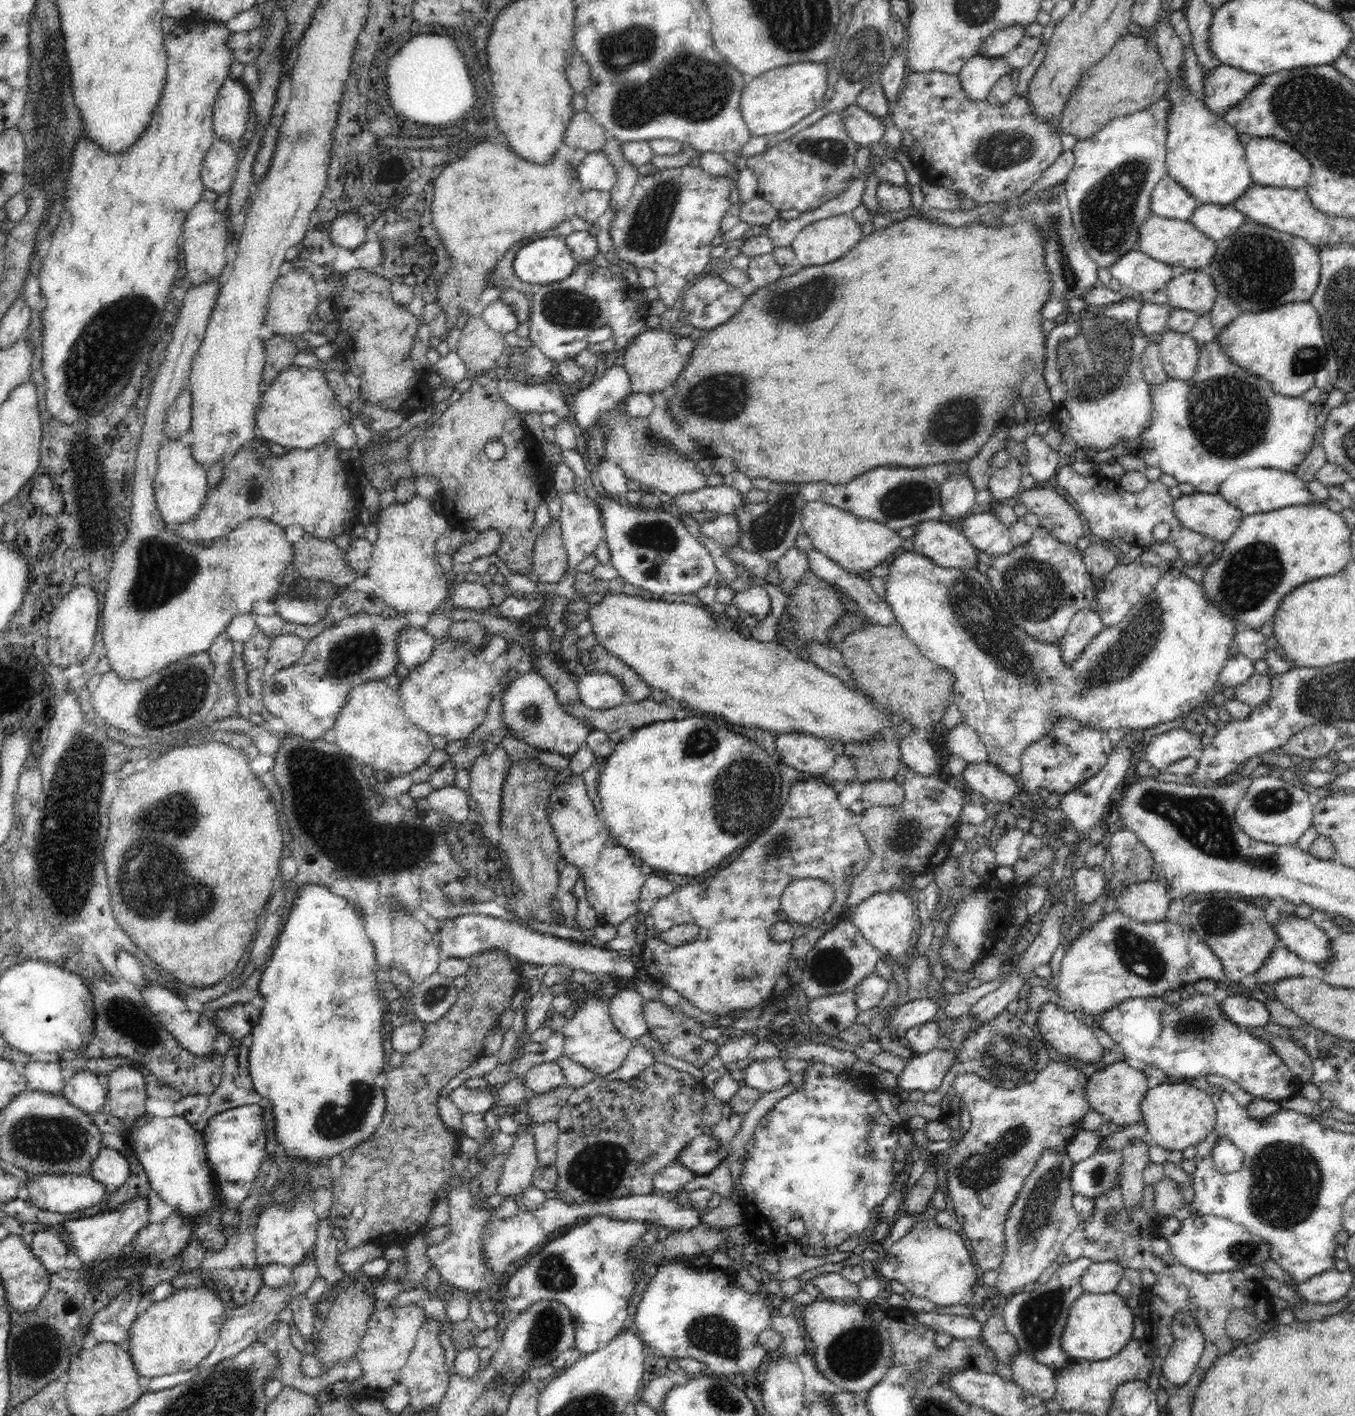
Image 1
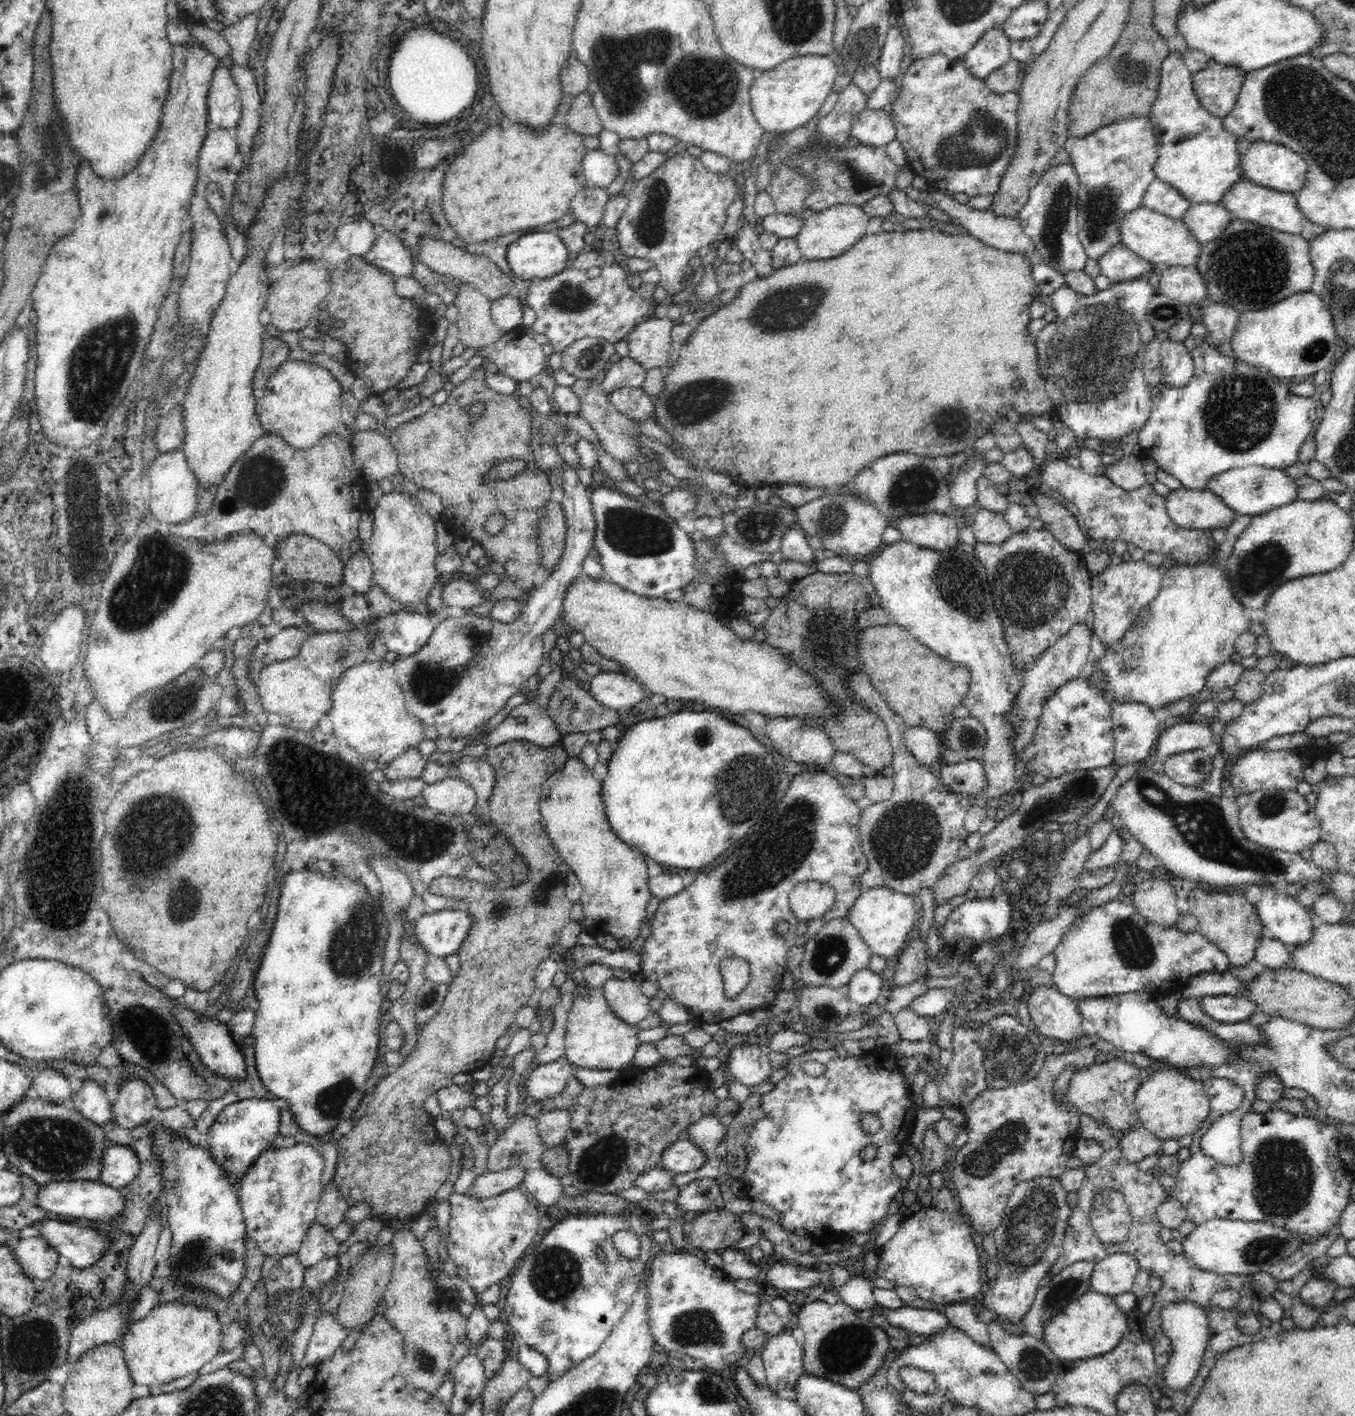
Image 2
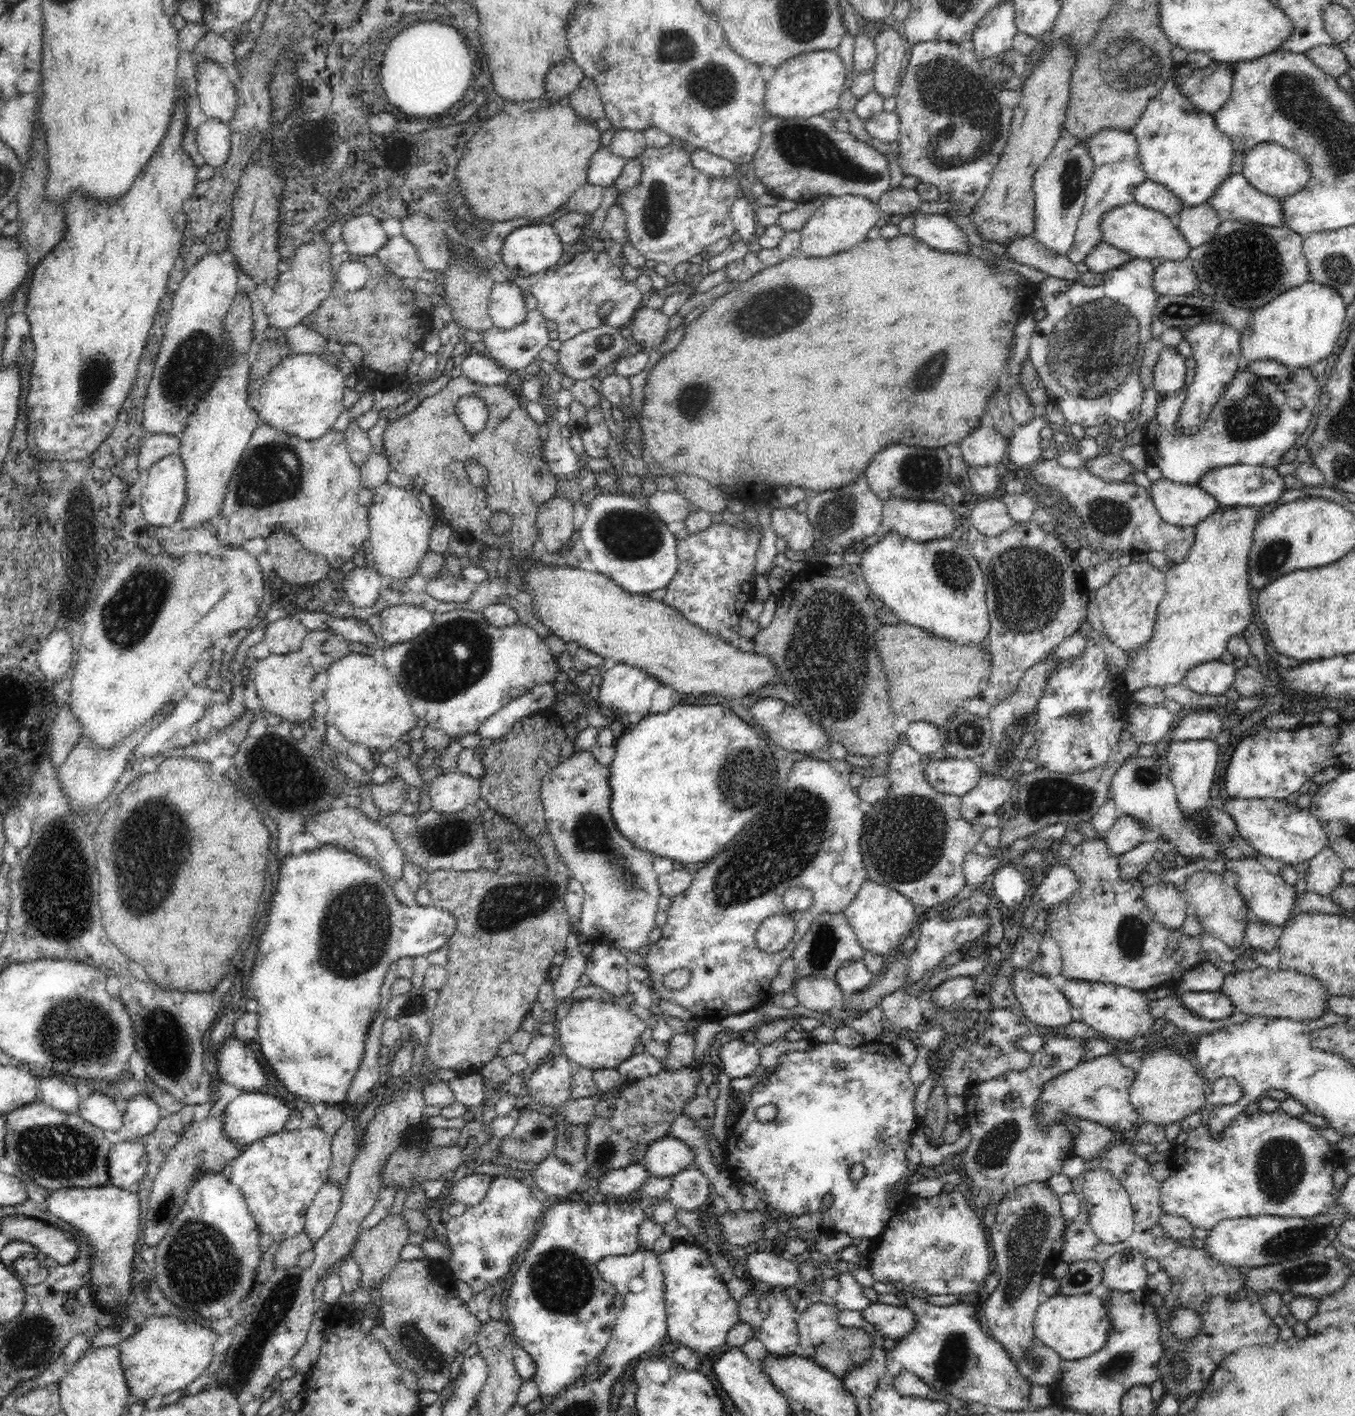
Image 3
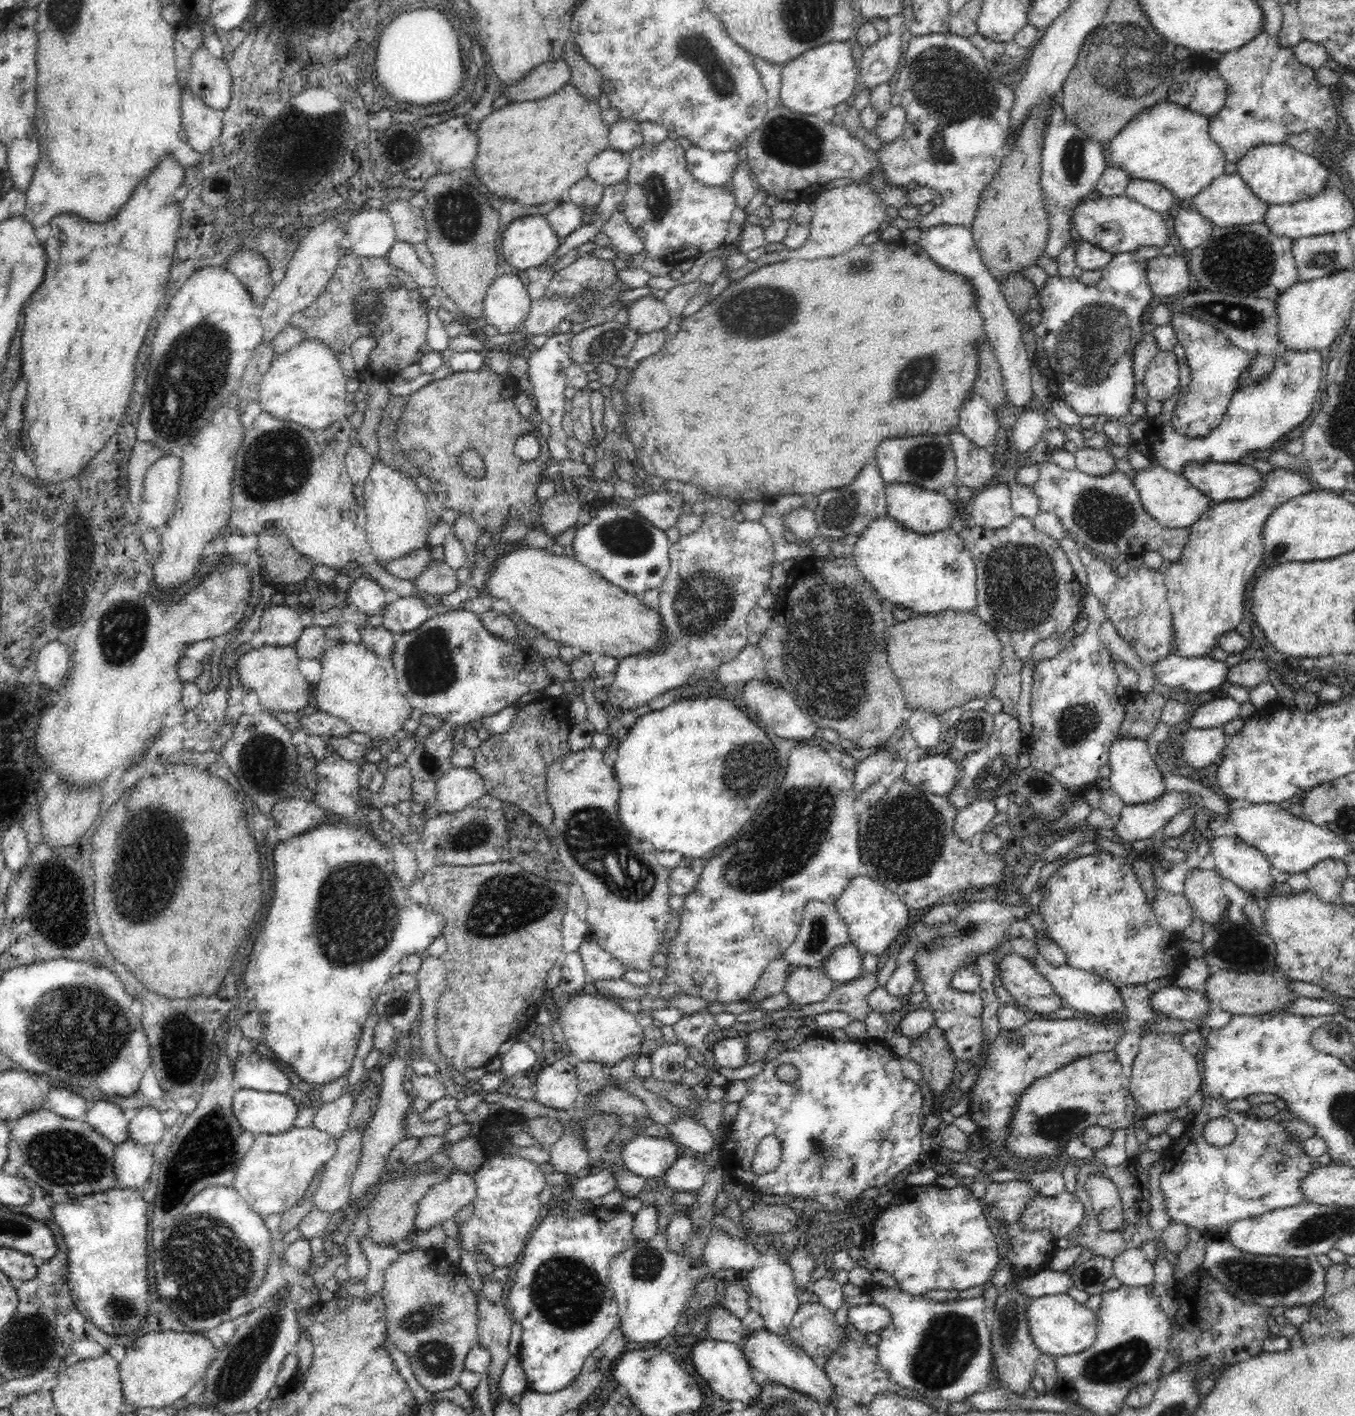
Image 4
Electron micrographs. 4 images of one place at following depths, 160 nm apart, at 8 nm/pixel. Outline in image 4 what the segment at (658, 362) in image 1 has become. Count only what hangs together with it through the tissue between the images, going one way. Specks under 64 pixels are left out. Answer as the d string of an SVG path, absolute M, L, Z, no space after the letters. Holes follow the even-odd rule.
M650 294L635 300L627 313L629 327L639 335L665 329L672 320L663 300Z

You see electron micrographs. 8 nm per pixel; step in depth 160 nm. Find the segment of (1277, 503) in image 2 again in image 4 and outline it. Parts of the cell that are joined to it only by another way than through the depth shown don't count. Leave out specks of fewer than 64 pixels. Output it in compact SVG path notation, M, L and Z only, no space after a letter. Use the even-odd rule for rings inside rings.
M1191 463L1183 466L1182 476L1213 503L1254 496L1264 486L1264 474L1252 465L1240 463Z

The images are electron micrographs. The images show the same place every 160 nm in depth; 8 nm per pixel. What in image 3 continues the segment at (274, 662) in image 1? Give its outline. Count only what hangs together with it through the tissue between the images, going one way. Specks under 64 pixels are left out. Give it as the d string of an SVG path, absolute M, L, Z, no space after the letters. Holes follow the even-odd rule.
M290 616L274 622L268 622L265 626L264 640L271 653L283 655L296 652L304 642L309 630L300 619Z

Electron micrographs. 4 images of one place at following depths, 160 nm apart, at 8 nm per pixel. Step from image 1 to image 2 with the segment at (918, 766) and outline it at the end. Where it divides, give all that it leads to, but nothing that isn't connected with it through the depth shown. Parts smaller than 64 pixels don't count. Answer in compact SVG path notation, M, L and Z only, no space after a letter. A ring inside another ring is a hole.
M924 726L907 727L905 745L917 761L929 769L936 768L941 762L943 748L940 739Z

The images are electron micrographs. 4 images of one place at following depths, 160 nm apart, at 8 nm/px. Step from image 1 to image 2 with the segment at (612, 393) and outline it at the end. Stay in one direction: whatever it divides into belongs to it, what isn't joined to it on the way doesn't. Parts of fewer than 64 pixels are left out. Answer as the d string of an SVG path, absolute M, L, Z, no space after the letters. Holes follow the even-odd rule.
M628 355L623 358L616 357L604 370L600 385L602 391L608 396L611 390L626 386L640 387L646 376L646 369L630 358Z

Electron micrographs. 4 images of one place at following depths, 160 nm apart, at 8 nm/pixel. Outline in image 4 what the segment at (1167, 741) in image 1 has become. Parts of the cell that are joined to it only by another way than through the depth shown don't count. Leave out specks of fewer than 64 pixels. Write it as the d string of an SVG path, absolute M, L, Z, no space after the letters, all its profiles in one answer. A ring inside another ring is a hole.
M1216 697L1194 711L1189 720L1190 728L1207 729L1228 724L1240 714L1240 702L1233 697Z

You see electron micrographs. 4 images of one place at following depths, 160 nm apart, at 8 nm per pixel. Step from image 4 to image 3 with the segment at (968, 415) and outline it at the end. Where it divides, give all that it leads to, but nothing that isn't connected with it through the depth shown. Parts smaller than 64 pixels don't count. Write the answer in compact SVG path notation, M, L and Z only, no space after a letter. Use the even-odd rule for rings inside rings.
M993 426L981 427L965 436L960 451L967 465L999 466L1007 452L1006 440Z

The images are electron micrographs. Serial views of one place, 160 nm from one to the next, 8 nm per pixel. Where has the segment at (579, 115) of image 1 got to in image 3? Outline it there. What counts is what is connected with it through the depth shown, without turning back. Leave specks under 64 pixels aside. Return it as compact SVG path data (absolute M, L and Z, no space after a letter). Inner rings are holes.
M585 76L578 84L578 88L572 91L568 98L570 105L572 105L572 110L584 117L589 124L596 123L606 117L604 103L601 101L597 85L592 78Z

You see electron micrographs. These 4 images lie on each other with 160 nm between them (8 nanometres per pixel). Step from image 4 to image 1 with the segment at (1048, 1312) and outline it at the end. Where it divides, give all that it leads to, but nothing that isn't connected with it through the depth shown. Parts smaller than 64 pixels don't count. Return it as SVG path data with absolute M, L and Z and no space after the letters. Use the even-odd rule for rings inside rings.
M1083 1292L1069 1310L1066 1324L1063 1326L1060 1346L1074 1361L1108 1360L1116 1356L1116 1353L1119 1353L1132 1337L1134 1317L1132 1309L1115 1292L1104 1294Z

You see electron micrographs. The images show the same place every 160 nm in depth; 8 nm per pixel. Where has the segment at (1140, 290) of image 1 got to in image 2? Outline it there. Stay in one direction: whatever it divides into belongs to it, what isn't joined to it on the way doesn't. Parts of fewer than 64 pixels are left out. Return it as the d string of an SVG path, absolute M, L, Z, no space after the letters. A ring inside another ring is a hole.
M1123 245L1112 246L1097 261L1102 275L1108 277L1111 283L1148 279L1155 268L1153 263L1140 258Z

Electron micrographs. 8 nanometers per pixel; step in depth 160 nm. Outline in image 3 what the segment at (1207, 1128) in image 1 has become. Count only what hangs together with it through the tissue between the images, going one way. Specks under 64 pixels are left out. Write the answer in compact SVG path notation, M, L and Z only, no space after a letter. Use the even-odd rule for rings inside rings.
M1161 1044L1146 1051L1141 1060L1141 1068L1135 1074L1129 1090L1129 1100L1134 1109L1147 1122L1168 1126L1181 1122L1187 1116L1200 1112L1206 1102L1206 1080L1198 1072L1198 1067L1178 1050L1162 1048Z

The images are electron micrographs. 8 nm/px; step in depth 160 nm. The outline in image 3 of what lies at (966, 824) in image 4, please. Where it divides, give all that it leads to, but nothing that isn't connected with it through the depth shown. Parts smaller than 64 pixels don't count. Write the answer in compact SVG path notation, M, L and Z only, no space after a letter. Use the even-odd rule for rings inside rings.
M984 774L978 784L961 797L961 816L977 827L980 814L994 814L1008 798L1014 797L1016 779L1008 780L995 774Z

